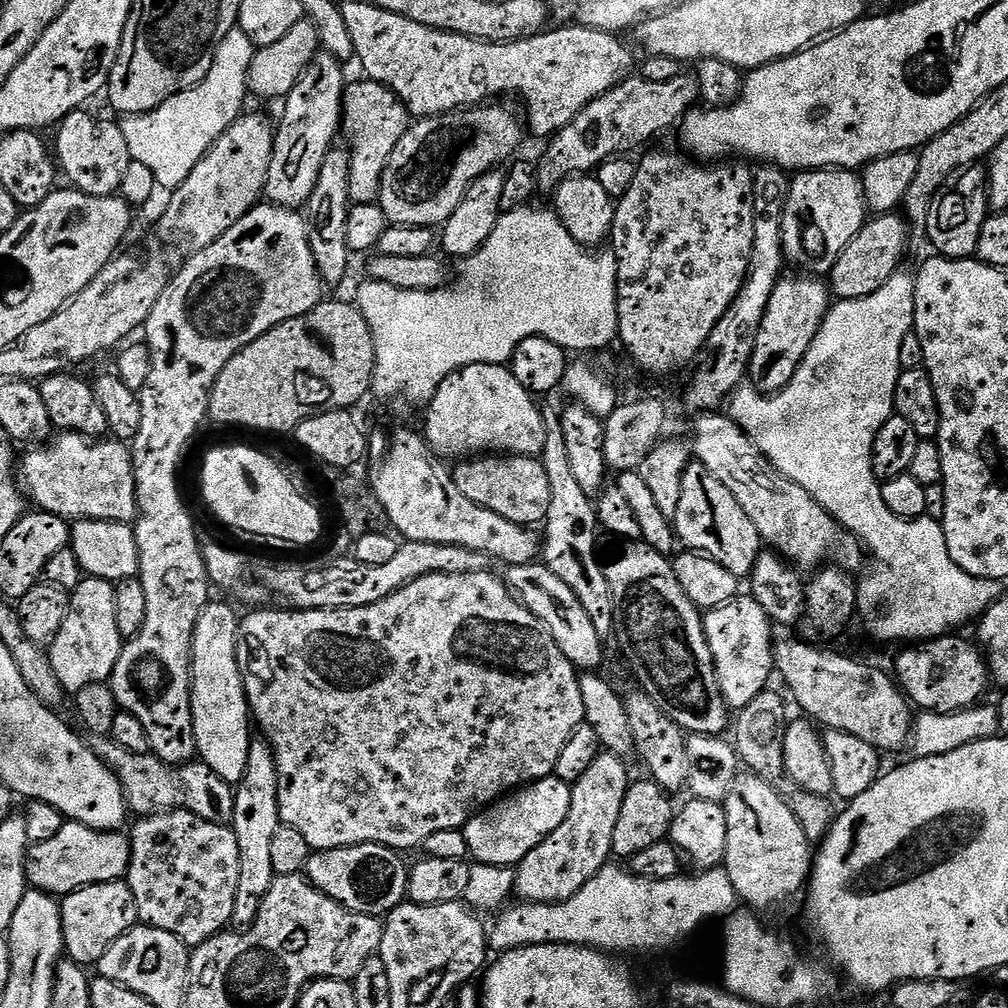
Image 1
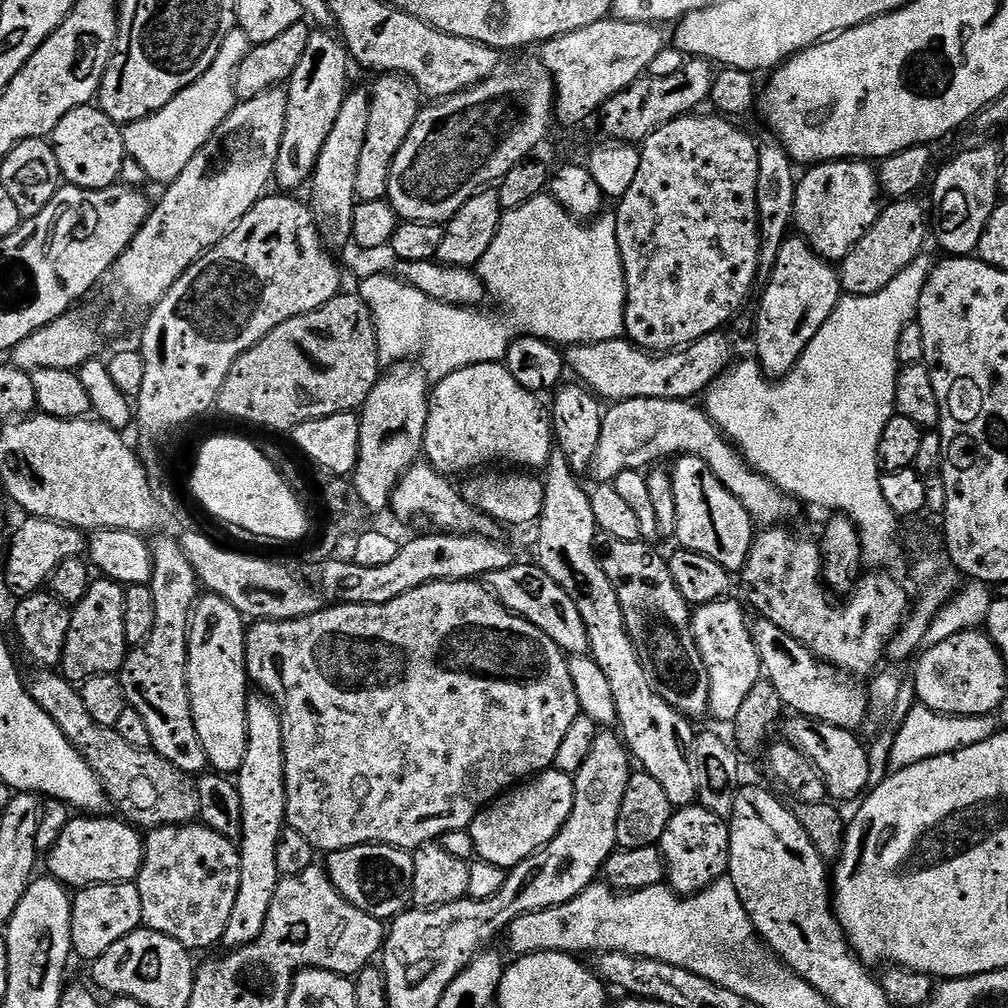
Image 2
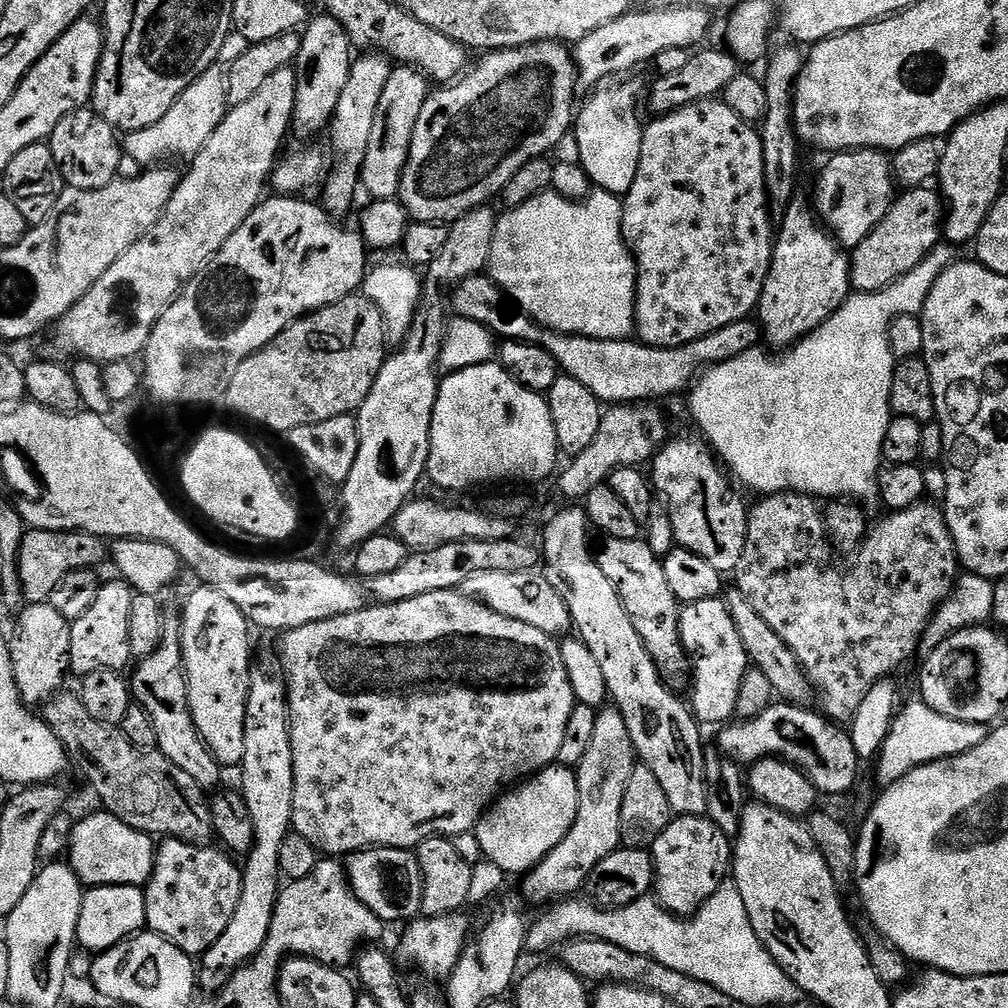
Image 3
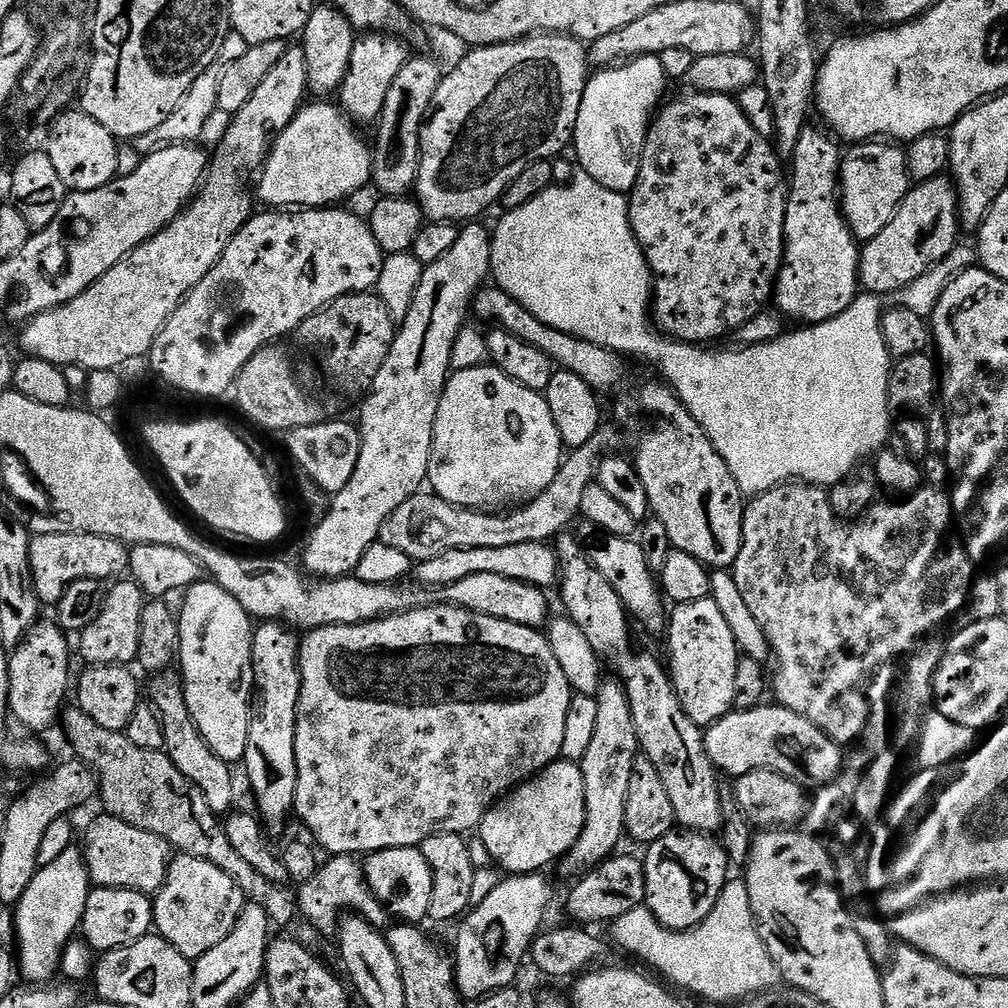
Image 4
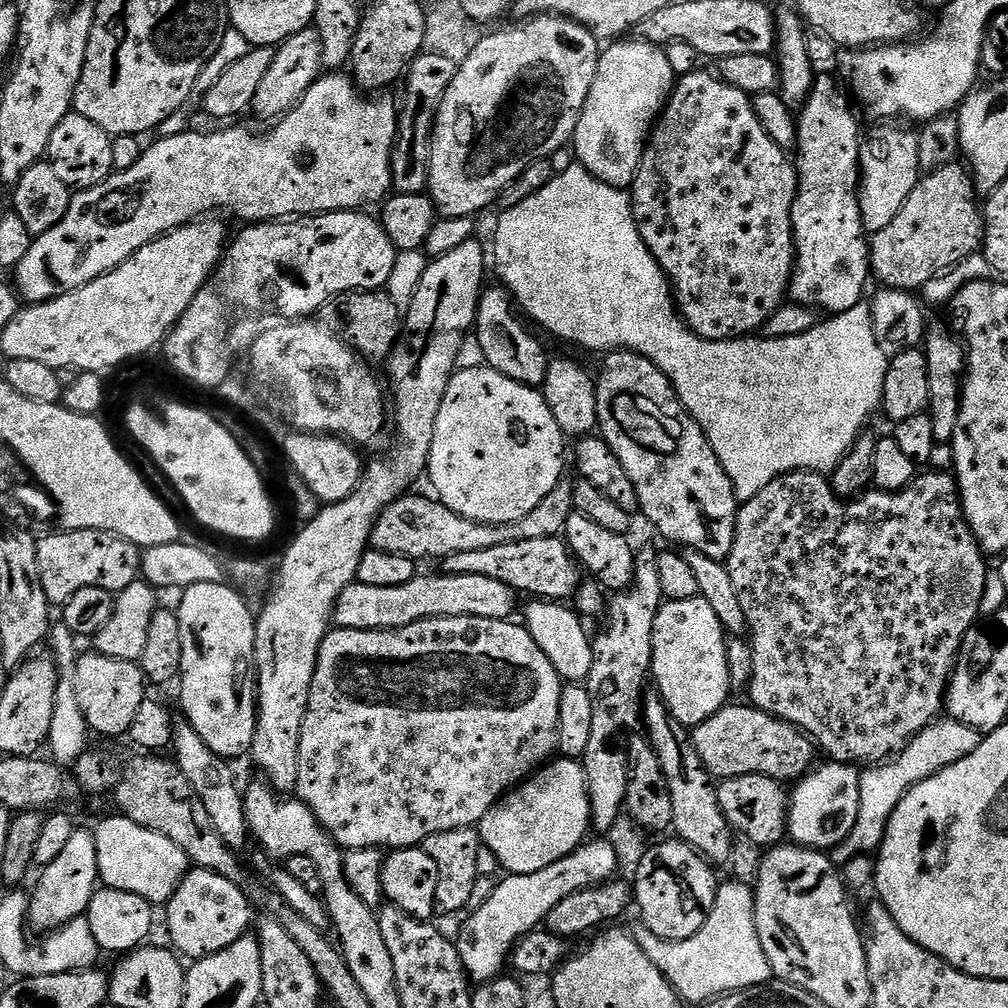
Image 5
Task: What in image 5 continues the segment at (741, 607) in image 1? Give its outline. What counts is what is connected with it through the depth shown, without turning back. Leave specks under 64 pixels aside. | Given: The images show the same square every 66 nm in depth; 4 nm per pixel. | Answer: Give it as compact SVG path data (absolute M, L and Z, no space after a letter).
M698 595L694 598L686 598L685 600L668 600L661 603L659 610L656 611L654 618L654 634L652 635L652 671L650 673L651 679L656 679L655 691L658 693L661 700L668 706L668 713L673 720L684 725L685 728L691 730L699 726L702 722L706 722L706 718L710 718L714 714L718 714L718 710L722 710L730 700L728 691L733 691L734 685L732 683L732 671L728 665L728 640L726 639L726 629L724 623L718 618L718 614L714 614L713 607L710 602L706 602L703 596Z

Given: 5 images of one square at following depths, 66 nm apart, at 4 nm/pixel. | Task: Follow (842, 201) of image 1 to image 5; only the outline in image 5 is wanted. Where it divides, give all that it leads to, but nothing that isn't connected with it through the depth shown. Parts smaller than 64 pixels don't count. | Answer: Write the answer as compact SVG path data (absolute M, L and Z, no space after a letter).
M880 126L860 145L860 212L864 215L865 233L875 234L886 230L898 210L910 198L914 186L922 175L918 162L918 135L915 131L907 132L904 128Z

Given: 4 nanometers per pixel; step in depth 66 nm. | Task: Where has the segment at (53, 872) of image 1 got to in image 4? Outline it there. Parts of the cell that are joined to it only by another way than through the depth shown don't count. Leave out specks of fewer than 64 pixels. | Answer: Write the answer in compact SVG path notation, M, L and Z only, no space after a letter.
M107 814L88 828L82 843L84 861L88 867L89 881L97 888L125 888L145 894L159 892L168 873L170 846L158 834L138 830L126 822Z

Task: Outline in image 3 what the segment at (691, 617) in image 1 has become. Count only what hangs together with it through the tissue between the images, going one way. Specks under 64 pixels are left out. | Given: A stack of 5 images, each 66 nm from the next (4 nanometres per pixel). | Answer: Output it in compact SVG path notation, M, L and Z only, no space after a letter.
M600 534L591 541L591 545L596 565L600 567L602 574L606 574L606 578L610 578L610 582L614 582L614 590L618 590L618 598L622 598L622 606L626 606L626 614L630 614L630 622L634 622L634 630L638 630L638 638L642 638L658 670L661 682L671 692L687 693L692 683L692 661L688 659L688 652L684 649L684 643L680 637L681 605L674 598L670 585L666 582L663 559L656 556L654 550L650 550L650 546L643 539L627 540Z

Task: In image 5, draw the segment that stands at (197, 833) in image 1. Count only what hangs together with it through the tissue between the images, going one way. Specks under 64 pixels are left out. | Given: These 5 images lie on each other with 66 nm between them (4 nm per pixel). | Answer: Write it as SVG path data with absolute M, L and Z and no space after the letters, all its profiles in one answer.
M193 867L184 875L163 912L168 923L168 936L172 939L171 947L181 957L189 956L192 962L232 946L254 924L254 907L243 887L205 868Z

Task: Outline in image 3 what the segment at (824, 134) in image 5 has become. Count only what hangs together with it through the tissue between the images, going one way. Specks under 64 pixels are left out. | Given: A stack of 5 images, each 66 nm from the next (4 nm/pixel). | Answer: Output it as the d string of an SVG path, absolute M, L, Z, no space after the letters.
M803 198L793 200L779 221L772 245L772 265L760 295L758 323L763 339L769 340L776 350L791 348L830 319L852 291L849 253L837 244L809 201L807 204Z

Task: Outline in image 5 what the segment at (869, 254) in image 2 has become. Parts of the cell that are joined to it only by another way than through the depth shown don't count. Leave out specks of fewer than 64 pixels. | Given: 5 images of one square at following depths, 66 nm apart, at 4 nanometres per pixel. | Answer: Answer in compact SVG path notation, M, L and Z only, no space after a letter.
M963 163L947 164L938 170L921 175L914 186L910 198L898 210L898 218L886 226L886 230L875 233L870 240L870 272L876 276L885 288L899 288L901 290L920 290L934 274L947 268L953 268L959 260L972 256L981 251L984 238L984 218L982 204L978 199L972 173Z

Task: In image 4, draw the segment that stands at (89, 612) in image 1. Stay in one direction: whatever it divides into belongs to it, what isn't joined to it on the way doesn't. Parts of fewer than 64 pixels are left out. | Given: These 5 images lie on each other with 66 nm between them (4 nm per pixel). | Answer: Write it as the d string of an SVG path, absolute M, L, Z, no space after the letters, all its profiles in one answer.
M120 578L107 589L102 612L84 632L79 633L78 656L88 666L97 664L131 665L138 654L138 634L142 628L142 610L146 603L144 591L131 578Z

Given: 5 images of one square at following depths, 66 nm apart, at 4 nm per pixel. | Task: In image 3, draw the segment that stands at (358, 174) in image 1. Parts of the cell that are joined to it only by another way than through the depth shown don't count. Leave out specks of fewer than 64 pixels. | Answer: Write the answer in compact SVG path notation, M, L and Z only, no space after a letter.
M396 66L390 74L390 82L386 82L386 90L382 90L382 102L378 102L378 116L374 118L374 131L370 134L370 146L366 146L364 161L360 167L360 184L369 192L372 200L394 200L399 197L400 183L404 167L410 154L410 138L414 138L414 126L418 126L418 114L422 114L422 106L430 95L429 77L415 66Z

